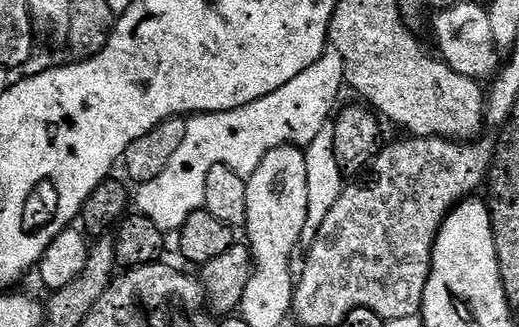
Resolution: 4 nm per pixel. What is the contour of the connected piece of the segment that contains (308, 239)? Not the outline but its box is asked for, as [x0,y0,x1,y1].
[133,47,345,250]

